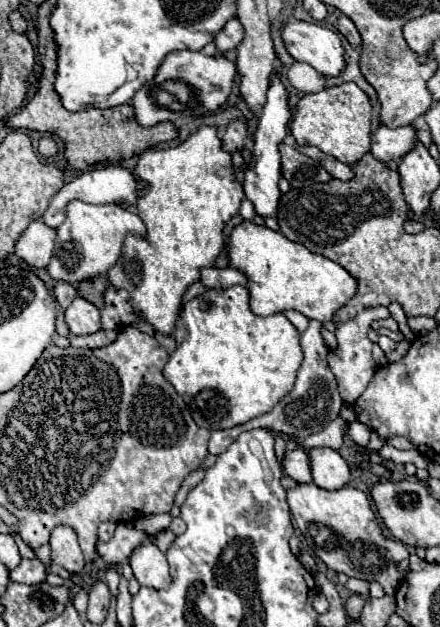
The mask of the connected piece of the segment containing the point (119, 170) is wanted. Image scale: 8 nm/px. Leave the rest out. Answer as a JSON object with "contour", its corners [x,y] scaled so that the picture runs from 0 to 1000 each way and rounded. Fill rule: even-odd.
{"contour":[[[243,263],[243,266],[225,266],[225,270],[211,270],[211,273],[193,273],[184,276],[180,282],[170,282],[166,289],[157,289],[116,321],[111,321],[111,330],[98,343],[98,356],[111,359],[111,362],[134,362],[143,352],[148,352],[148,333],[152,333],[152,324],[161,317],[184,317],[193,324],[257,324],[257,327],[275,327],[275,330],[289,330],[289,327],[307,327],[311,317],[330,308],[334,301],[334,292],[325,285],[316,285],[298,270],[284,270],[275,263]]]}

